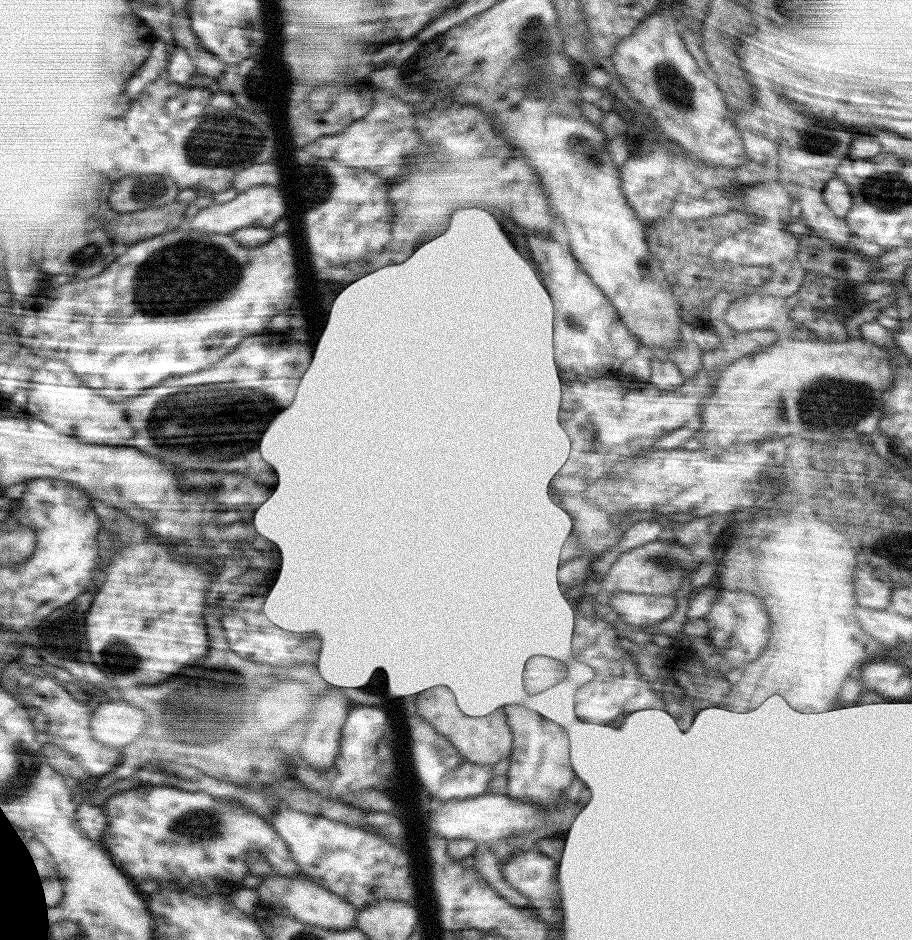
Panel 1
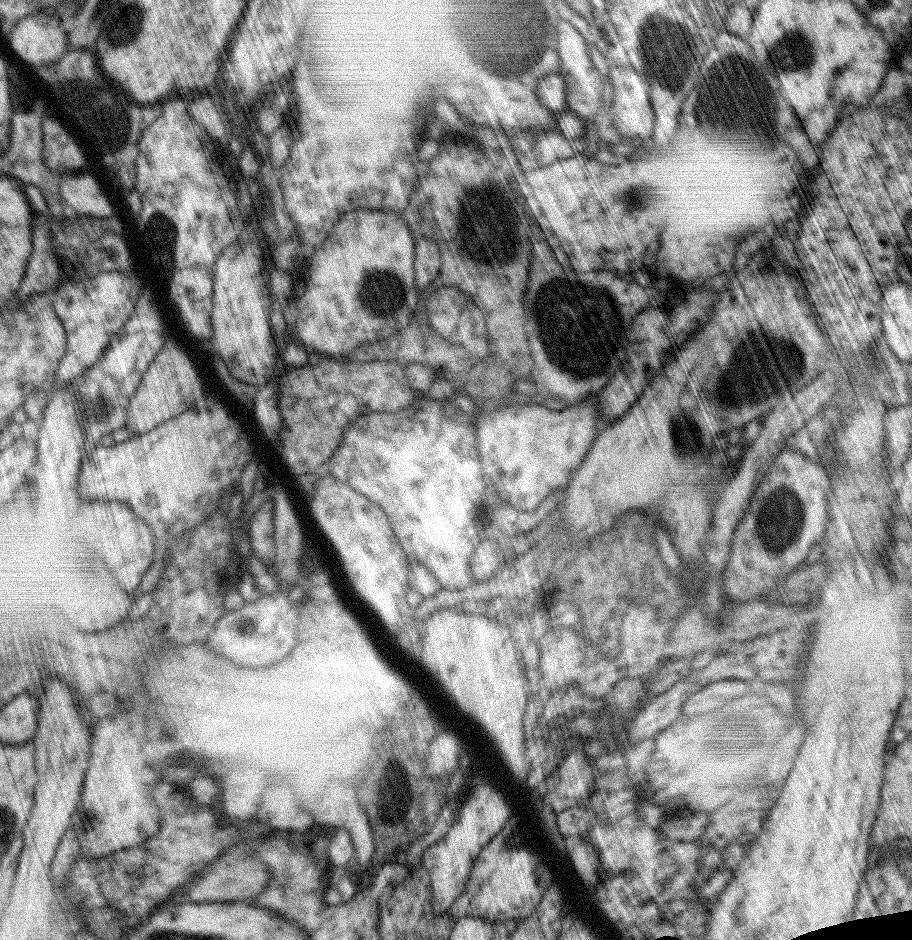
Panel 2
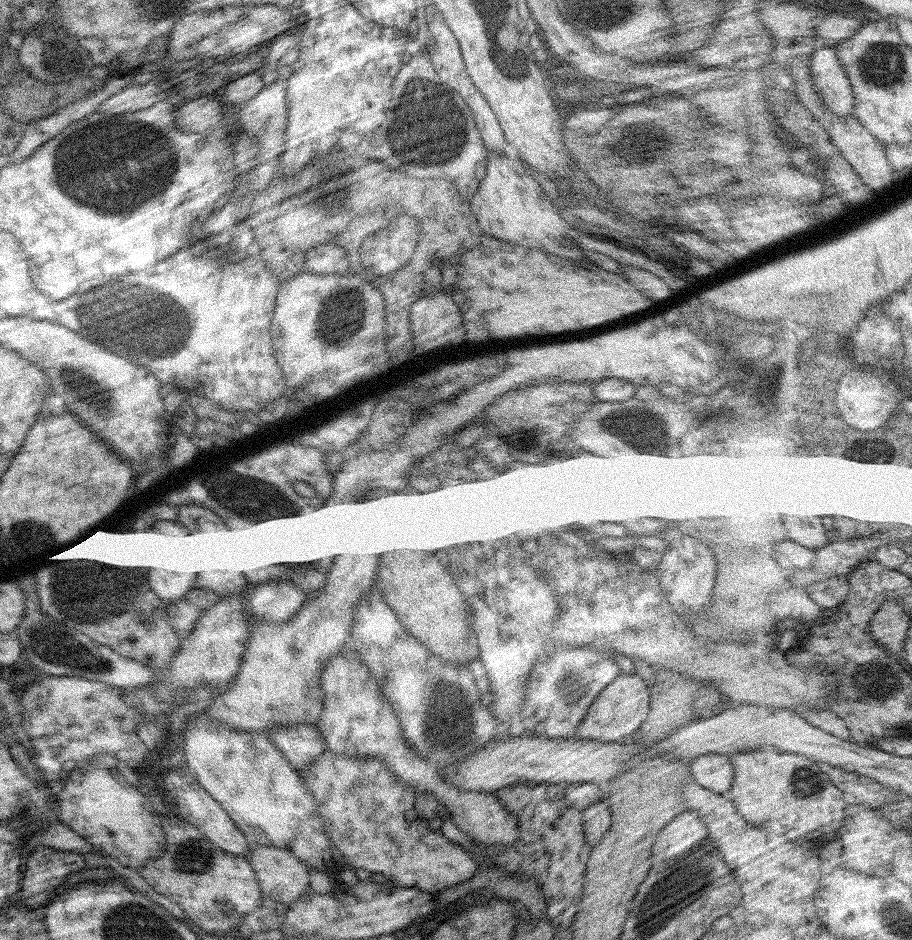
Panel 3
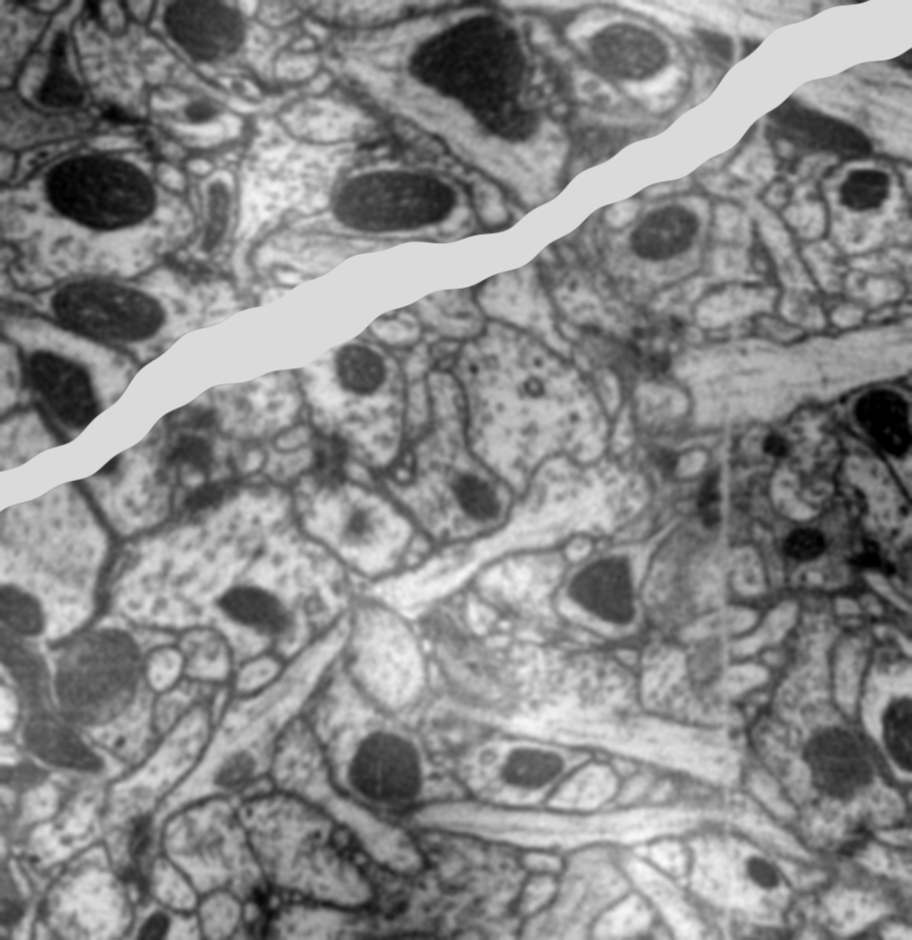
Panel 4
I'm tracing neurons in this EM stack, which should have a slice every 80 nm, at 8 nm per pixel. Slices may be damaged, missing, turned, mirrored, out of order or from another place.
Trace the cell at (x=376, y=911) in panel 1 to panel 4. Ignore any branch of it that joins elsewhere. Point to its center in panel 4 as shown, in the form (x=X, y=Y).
(x=219, y=915)

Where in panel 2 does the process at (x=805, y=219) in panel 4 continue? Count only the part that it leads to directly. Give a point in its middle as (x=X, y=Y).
(x=715, y=697)

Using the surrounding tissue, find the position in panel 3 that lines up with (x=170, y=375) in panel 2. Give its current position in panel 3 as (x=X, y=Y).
(x=424, y=608)

